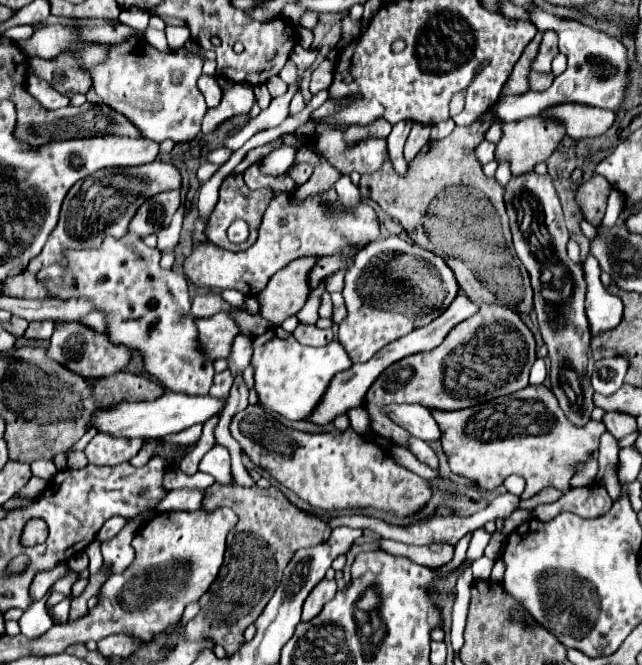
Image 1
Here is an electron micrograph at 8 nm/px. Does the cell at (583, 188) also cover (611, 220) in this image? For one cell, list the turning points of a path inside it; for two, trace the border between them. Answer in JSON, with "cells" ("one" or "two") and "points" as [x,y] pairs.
{"cells":"two","points":[[600,225],[606,213],[608,196],[610,195],[610,192],[613,188]]}

